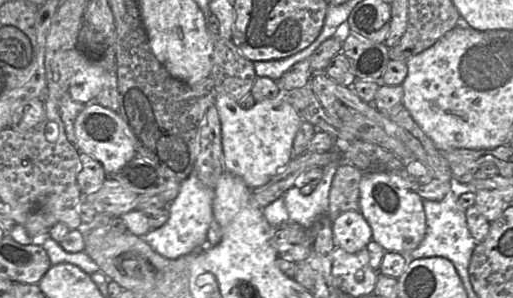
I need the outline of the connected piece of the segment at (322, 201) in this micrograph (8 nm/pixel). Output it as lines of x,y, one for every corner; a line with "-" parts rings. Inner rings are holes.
330,163
324,167
324,175
310,195
303,195
301,188
292,187
284,194
284,202
289,213
289,221
310,230
322,215
328,215
329,193
339,163

